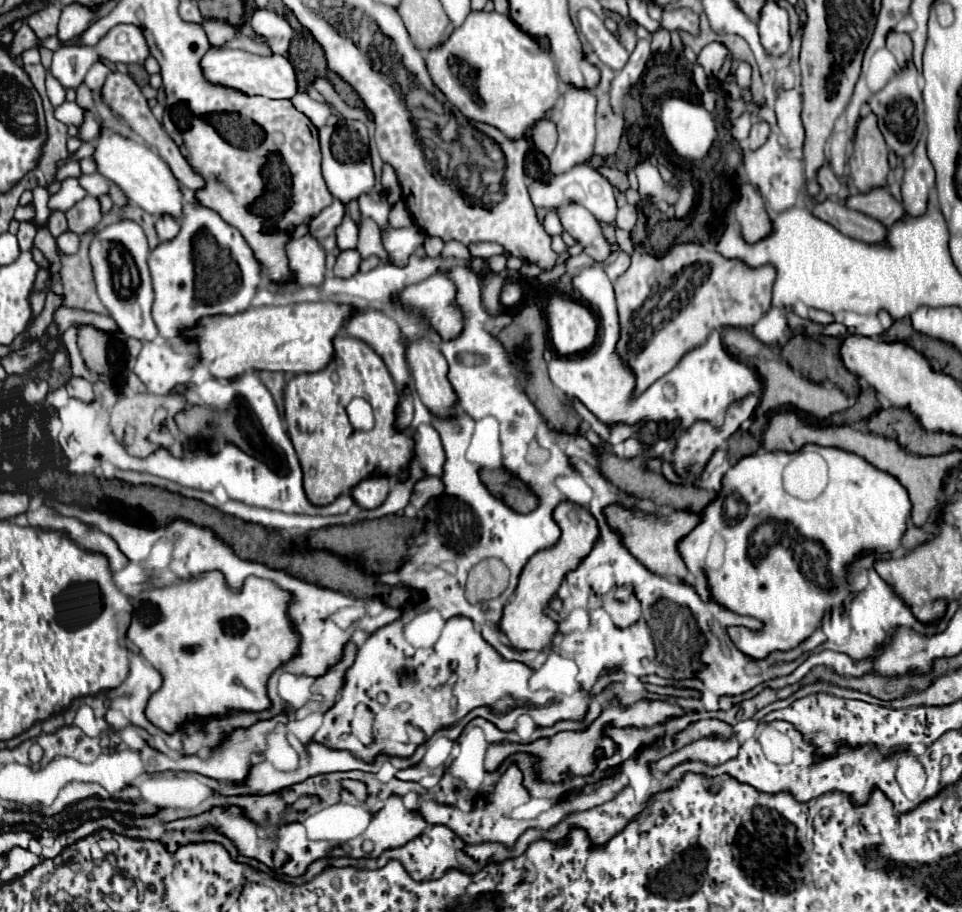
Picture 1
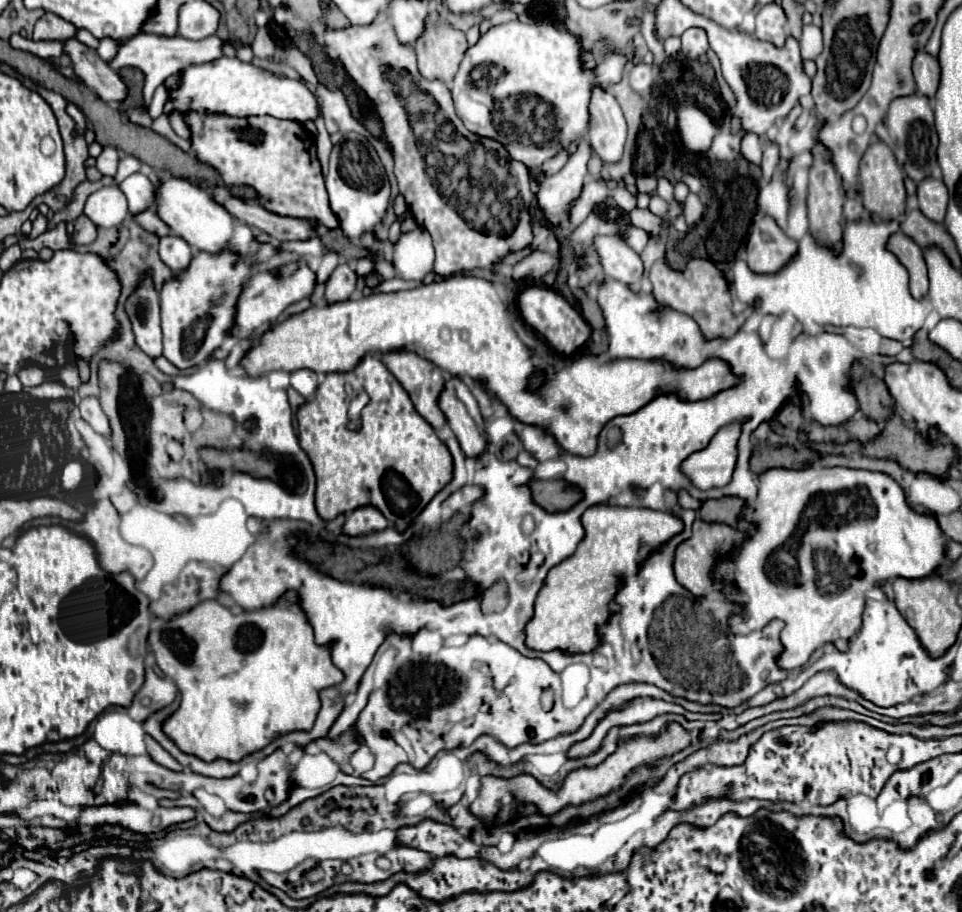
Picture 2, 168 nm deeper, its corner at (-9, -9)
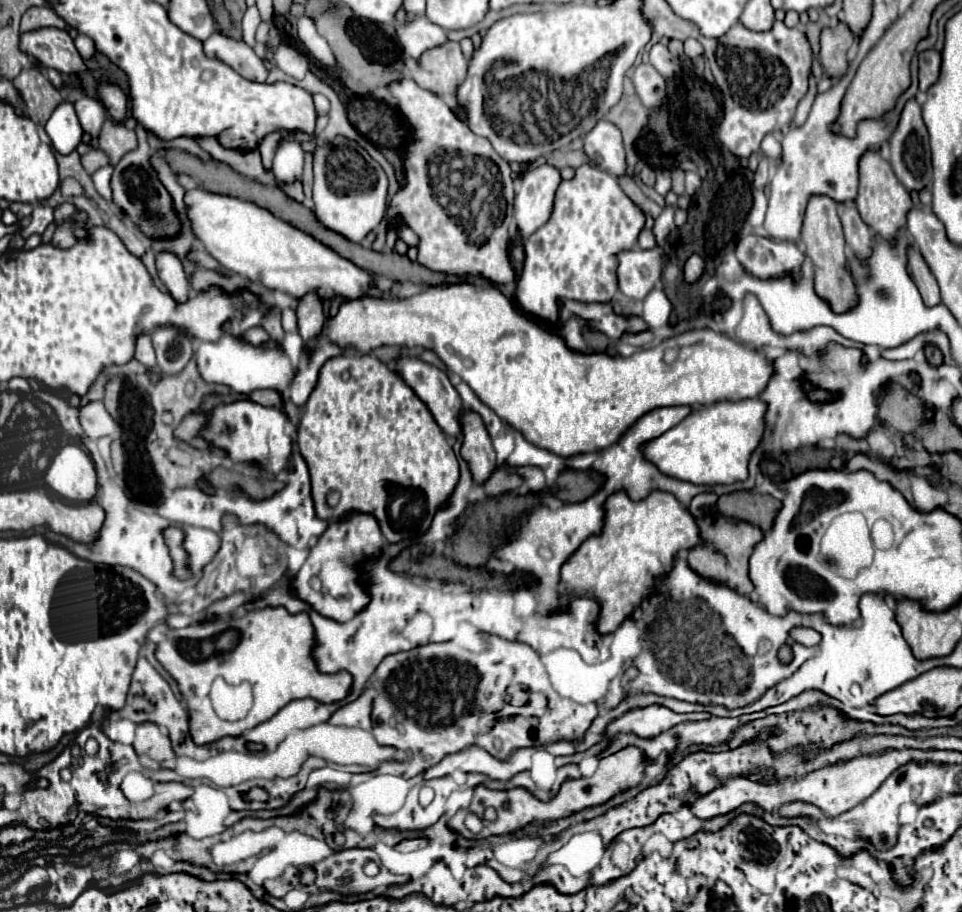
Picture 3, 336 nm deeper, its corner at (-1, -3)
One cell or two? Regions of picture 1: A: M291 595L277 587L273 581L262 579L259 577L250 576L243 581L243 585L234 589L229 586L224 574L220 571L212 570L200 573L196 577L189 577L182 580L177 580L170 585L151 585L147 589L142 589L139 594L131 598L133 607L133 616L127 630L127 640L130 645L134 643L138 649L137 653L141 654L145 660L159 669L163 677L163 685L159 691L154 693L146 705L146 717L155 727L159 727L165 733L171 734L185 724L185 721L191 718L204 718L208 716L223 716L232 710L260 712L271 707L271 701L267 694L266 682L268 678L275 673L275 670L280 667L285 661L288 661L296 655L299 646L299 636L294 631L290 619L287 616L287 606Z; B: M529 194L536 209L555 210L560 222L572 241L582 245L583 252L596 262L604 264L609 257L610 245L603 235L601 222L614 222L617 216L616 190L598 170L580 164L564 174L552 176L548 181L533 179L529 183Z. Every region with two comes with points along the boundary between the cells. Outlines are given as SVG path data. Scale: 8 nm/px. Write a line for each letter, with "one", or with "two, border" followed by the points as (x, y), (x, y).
A: one
B: two, border (554, 209), (566, 202), (578, 202), (600, 222)

